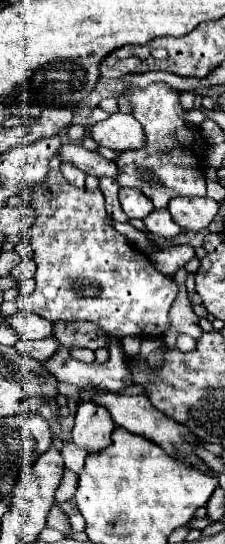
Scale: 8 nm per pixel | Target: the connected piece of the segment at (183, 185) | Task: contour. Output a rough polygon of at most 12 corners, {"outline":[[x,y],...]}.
{"outline":[[166,82],[128,88],[146,144],[116,182],[166,208],[206,196],[200,124]]}

